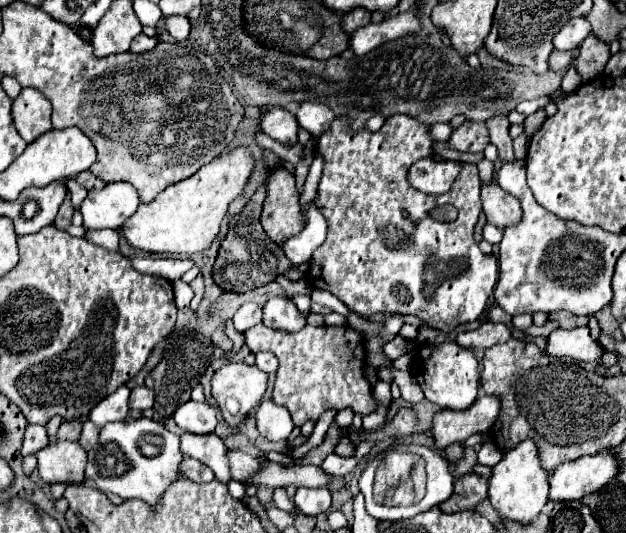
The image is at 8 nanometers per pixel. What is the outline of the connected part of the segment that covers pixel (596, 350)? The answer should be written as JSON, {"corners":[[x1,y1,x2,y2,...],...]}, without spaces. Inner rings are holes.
{"corners":[[588,326,576,330,556,330,550,334,550,350,556,356,570,356,574,360,596,362,602,356,602,346,588,334]]}

